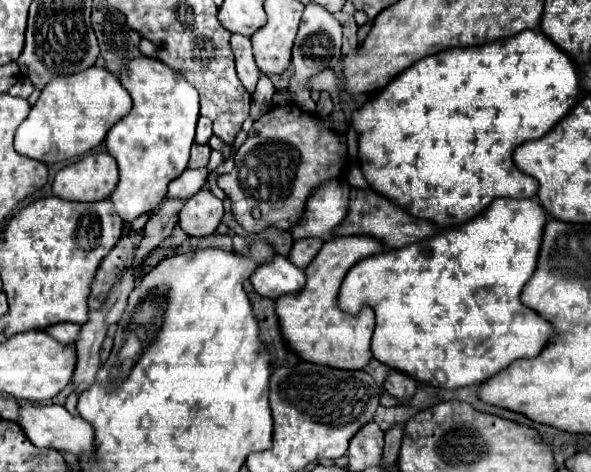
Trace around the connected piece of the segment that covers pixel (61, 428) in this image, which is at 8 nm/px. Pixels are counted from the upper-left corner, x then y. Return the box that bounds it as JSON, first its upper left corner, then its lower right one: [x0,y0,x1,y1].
[17,403,93,455]

